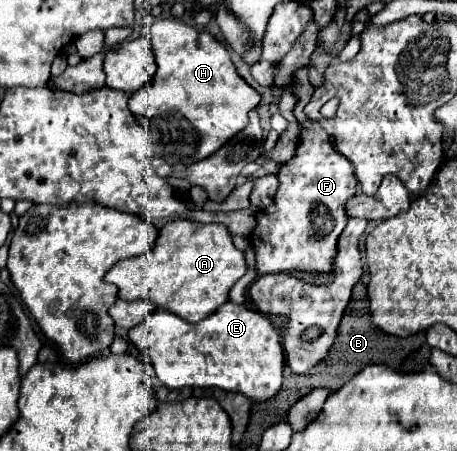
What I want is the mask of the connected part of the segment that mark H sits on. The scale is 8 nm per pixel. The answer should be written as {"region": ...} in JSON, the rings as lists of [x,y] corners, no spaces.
{"region":[[[160,19],[152,25],[152,49],[156,53],[158,71],[150,83],[130,95],[130,111],[150,131],[154,141],[154,155],[162,157],[170,165],[190,165],[206,159],[248,125],[248,113],[258,105],[260,95],[236,73],[228,49],[206,31],[196,31],[182,21]]]}

